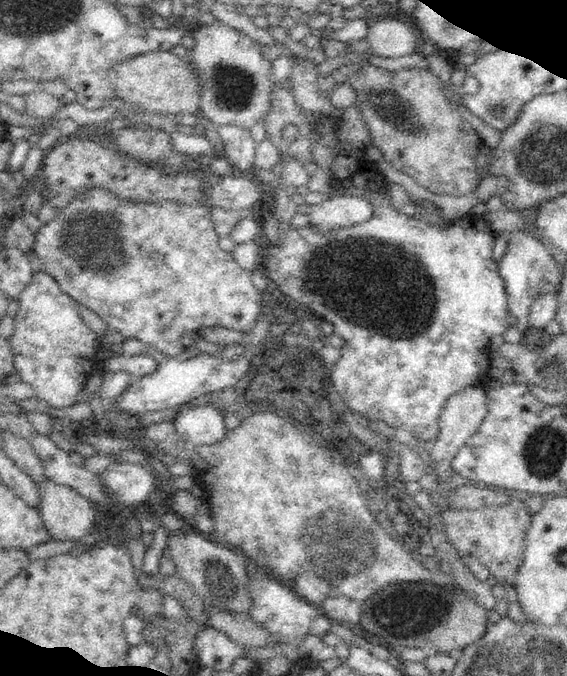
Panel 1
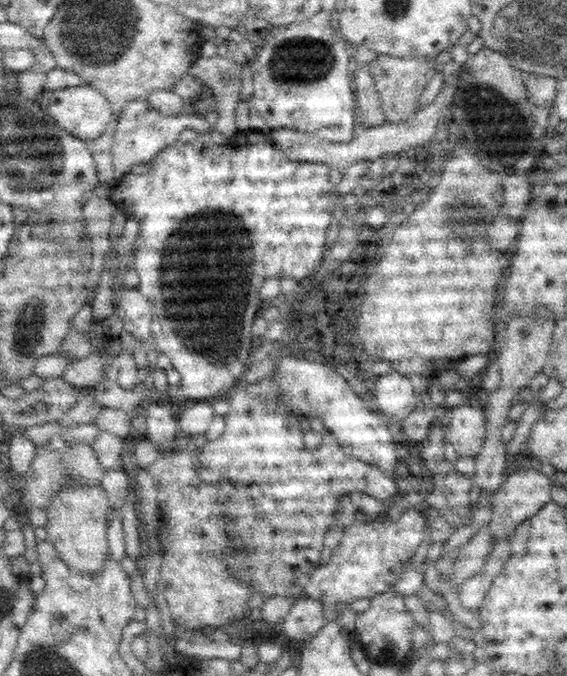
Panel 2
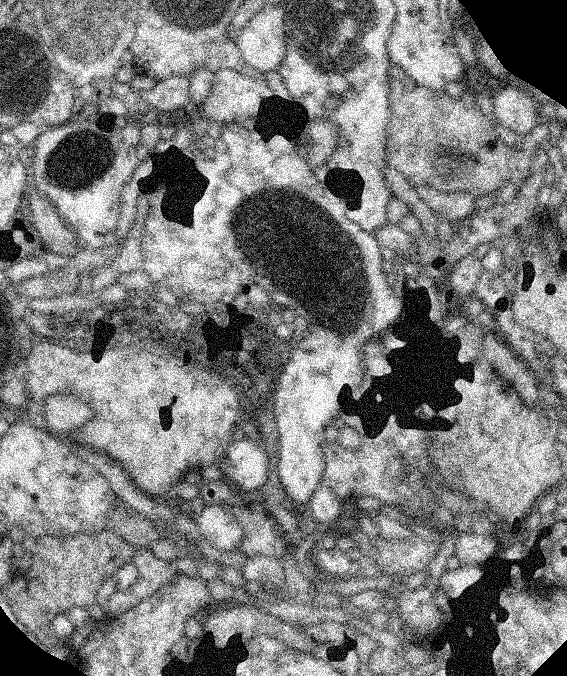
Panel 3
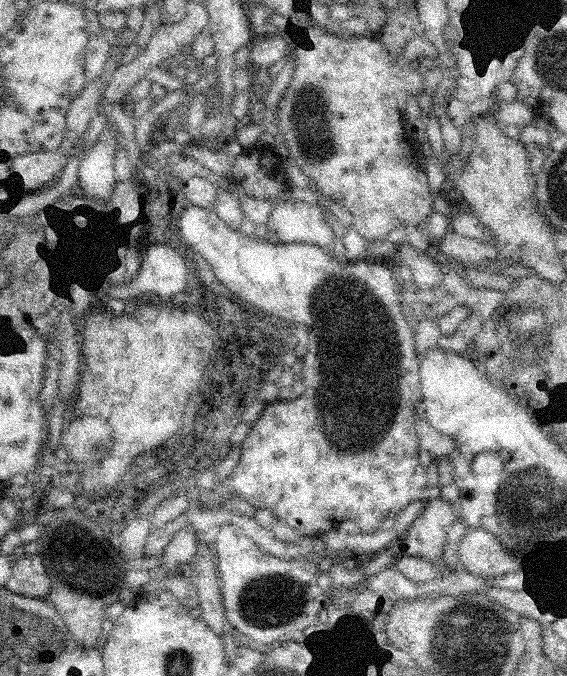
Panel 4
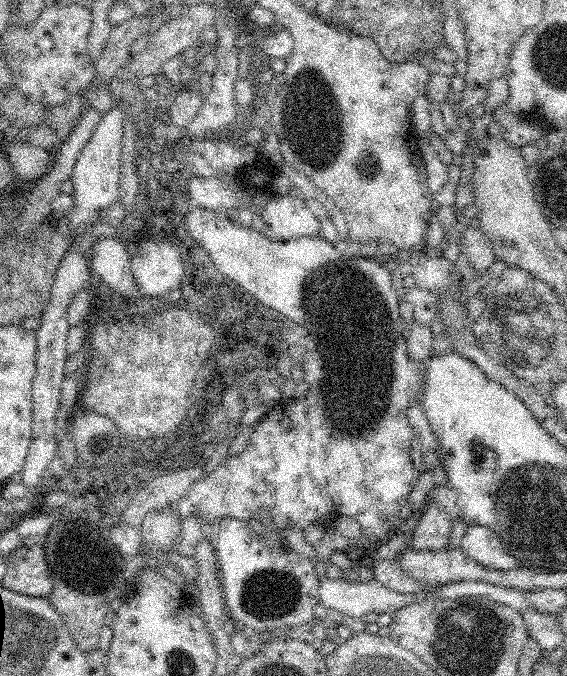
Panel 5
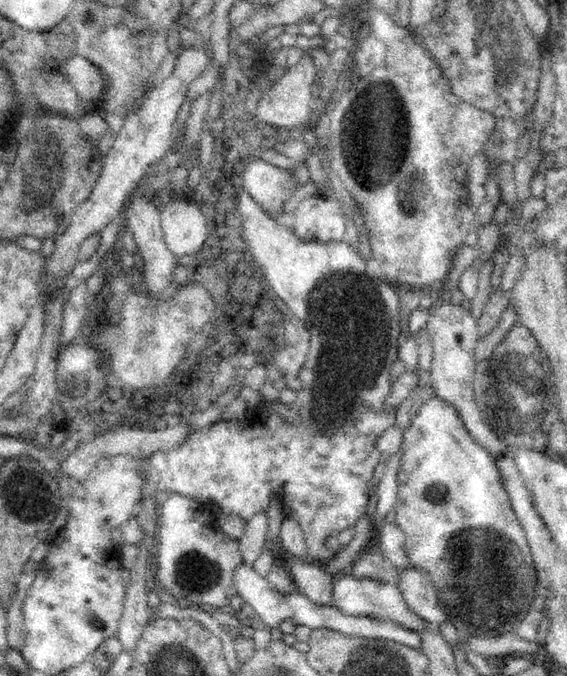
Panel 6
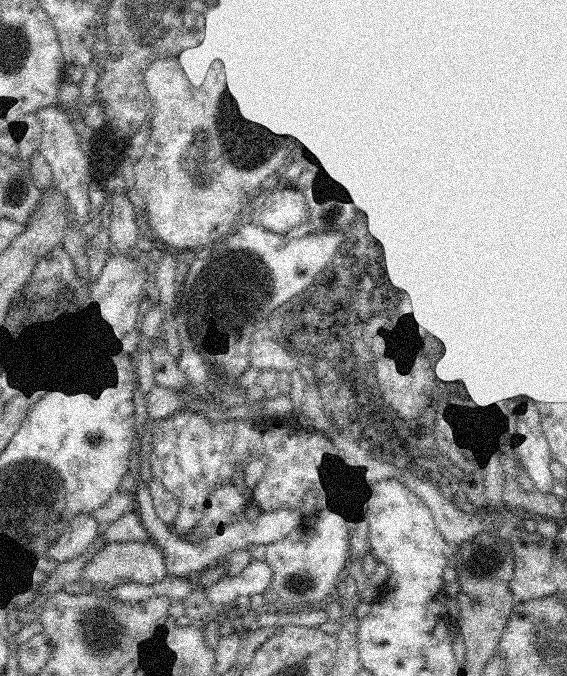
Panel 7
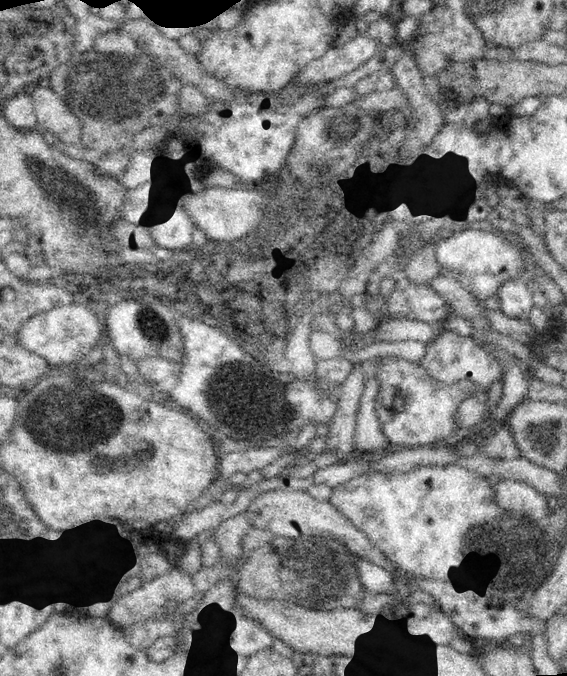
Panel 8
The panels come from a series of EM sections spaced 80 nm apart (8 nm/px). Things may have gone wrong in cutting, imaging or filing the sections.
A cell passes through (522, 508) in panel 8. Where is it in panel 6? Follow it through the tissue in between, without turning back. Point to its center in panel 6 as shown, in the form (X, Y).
(416, 588)

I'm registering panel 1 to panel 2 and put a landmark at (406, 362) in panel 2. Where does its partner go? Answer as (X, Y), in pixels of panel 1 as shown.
(221, 446)

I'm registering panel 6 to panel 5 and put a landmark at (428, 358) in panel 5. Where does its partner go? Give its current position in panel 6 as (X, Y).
(416, 399)

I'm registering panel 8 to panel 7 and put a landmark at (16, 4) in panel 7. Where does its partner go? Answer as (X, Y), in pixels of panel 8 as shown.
(20, 675)

